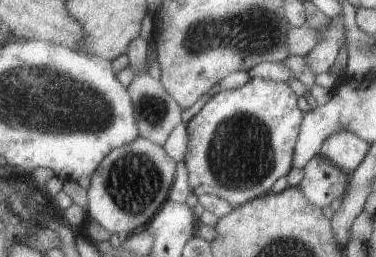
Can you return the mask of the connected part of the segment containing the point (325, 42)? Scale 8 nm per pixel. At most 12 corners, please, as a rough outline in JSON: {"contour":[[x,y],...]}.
{"contour":[[341,16],[304,58],[315,75],[328,73],[349,26]]}

